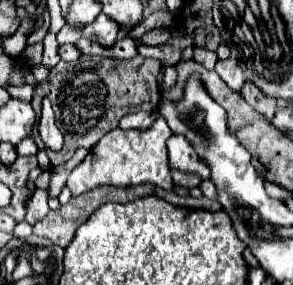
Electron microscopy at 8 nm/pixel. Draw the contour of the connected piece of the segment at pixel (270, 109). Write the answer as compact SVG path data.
M246 82L242 88L242 96L246 98L246 102L250 102L260 114L266 112L268 118L272 118L276 114L276 98L266 96L258 86L254 86L252 82Z

